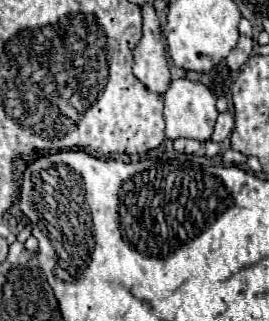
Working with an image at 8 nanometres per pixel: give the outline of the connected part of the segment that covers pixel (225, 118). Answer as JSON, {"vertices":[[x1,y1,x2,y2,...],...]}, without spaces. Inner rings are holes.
{"vertices":[[231,112,219,114,211,140,213,140,213,142,223,142,223,140,231,134,231,130,233,130,233,114,231,114]]}

